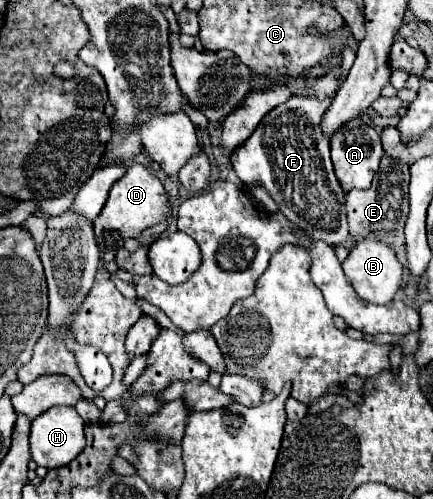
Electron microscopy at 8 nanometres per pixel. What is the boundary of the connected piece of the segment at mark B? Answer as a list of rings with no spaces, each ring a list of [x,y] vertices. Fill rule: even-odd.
[[[360,240],[348,254],[348,258],[342,262],[344,274],[352,282],[356,294],[364,298],[366,302],[374,304],[388,304],[394,294],[398,292],[402,284],[402,264],[396,260],[396,254],[392,248],[388,248],[384,242],[376,240]]]

